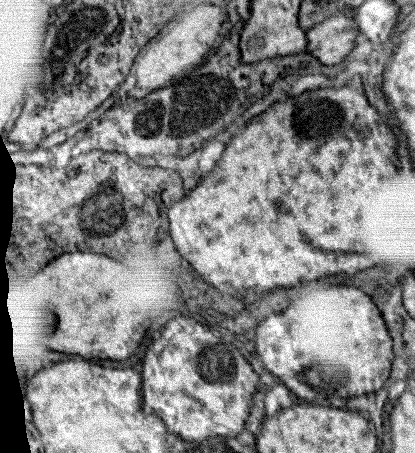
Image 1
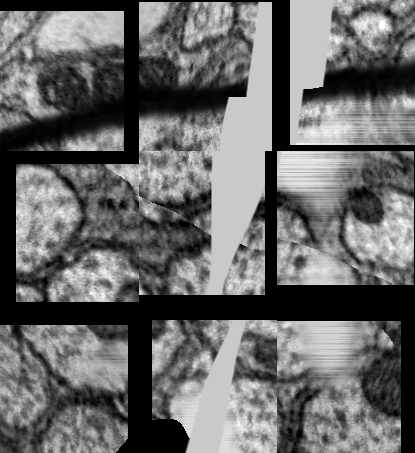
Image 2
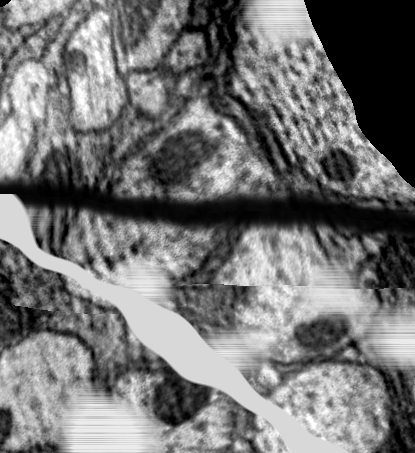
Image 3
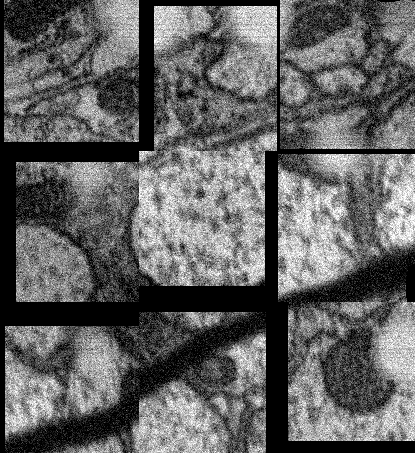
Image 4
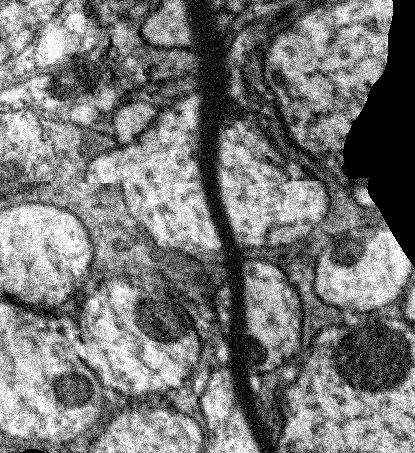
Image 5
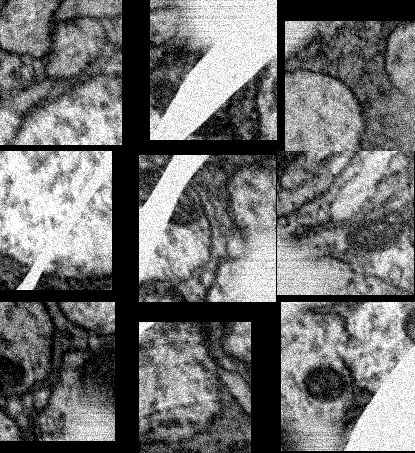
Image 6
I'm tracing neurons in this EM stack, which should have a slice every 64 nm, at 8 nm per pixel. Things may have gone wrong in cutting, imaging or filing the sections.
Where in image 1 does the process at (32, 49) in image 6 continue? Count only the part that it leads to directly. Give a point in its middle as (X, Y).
(273, 32)

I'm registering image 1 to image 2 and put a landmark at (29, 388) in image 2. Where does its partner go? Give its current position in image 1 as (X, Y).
(147, 450)

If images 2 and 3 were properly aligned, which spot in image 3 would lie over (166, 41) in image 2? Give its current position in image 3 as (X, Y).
(63, 117)

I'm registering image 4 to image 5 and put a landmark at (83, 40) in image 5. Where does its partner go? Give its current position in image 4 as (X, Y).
(134, 56)

